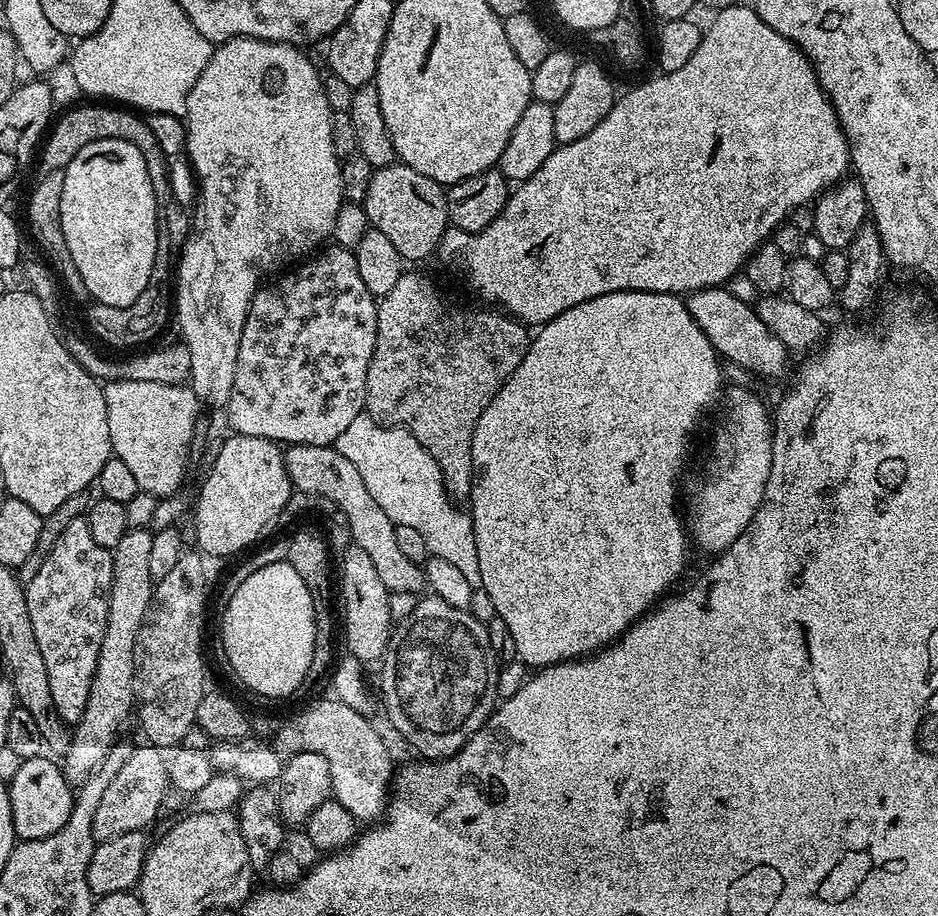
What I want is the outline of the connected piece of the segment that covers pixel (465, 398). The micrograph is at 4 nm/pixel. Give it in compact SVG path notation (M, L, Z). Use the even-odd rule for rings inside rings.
M405 270L398 278L398 283L394 285L394 290L390 290L390 294L379 297L376 301L378 334L374 342L374 354L370 358L370 370L366 370L366 398L364 399L364 407L367 416L375 424L383 424L385 428L405 428L411 436L418 438L418 442L430 453L434 458L434 462L438 462L438 470L442 470L442 478L444 479L446 490L453 501L456 502L467 501L472 495L472 478L474 475L472 471L472 443L474 442L474 426L478 426L478 418L482 418L482 410L486 410L486 406L490 406L494 394L498 394L498 390L502 390L506 378L510 378L510 374L514 374L514 370L518 370L518 362L522 362L522 358L526 358L526 350L530 343L529 329L521 321L517 320L516 317L509 316L503 310L493 310L488 306L483 307L459 308L456 304L447 304L444 301L443 294L436 289L436 284L430 277L423 276L420 272Z

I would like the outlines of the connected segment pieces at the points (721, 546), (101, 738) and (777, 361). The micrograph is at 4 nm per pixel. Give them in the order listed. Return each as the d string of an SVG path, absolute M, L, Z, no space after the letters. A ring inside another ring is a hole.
M736 388L728 396L728 429L720 432L712 440L712 465L708 468L708 477L700 480L692 488L688 496L688 512L686 508L686 528L690 540L704 552L719 554L725 552L730 545L750 526L750 518L758 514L758 506L762 506L762 494L766 494L766 482L770 478L770 462L772 461L772 425L773 417L758 397L744 388Z
M129 527L122 542L111 549L114 578L108 599L108 621L102 638L102 650L98 650L98 666L94 670L86 710L72 728L72 741L62 758L64 777L73 786L84 784L95 774L106 754L110 754L110 750L121 739L120 727L134 712L136 636L151 606L154 587L150 574L151 542L152 532L147 527Z
M724 286L689 292L686 303L702 334L710 338L717 353L727 363L729 360L730 363L737 364L756 376L765 376L768 380L778 379L787 370L790 359L788 347L770 331L766 322L762 322L762 318L758 318L753 305L742 302L740 298L734 298Z

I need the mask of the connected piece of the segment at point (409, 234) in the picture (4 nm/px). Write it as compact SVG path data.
M399 162L373 171L363 208L369 225L386 234L386 238L394 242L394 250L398 250L398 254L408 262L424 260L431 252L433 255L450 227L445 185Z

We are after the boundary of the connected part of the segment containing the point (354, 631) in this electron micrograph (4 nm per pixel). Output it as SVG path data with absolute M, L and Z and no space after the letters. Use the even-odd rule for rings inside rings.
M348 546L344 557L338 560L338 596L344 599L344 644L347 655L353 656L361 662L368 660L379 661L388 648L388 640L392 637L394 621L390 614L389 591L378 578L377 568L370 562L365 550L355 546Z

